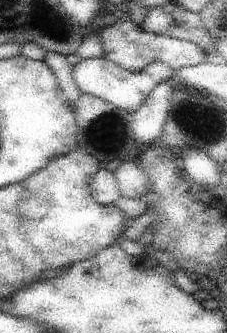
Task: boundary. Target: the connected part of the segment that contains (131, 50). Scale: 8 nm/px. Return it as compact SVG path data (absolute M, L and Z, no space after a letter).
M129 17L114 20L100 32L103 58L122 66L125 70L139 72L145 70L148 64L155 61L163 61L174 71L188 67L197 66L211 59L200 46L191 41L182 41L175 37L156 35L143 30L143 27L132 22Z

